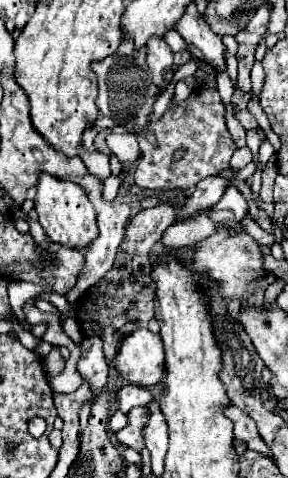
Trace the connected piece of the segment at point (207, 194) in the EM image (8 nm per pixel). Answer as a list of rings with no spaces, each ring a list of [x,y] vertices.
[[[207,177],[207,179],[199,181],[195,187],[195,193],[191,197],[187,197],[181,217],[185,219],[185,217],[191,217],[199,209],[213,207],[221,199],[221,195],[225,193],[227,187],[229,187],[229,179],[223,179],[223,177]]]

